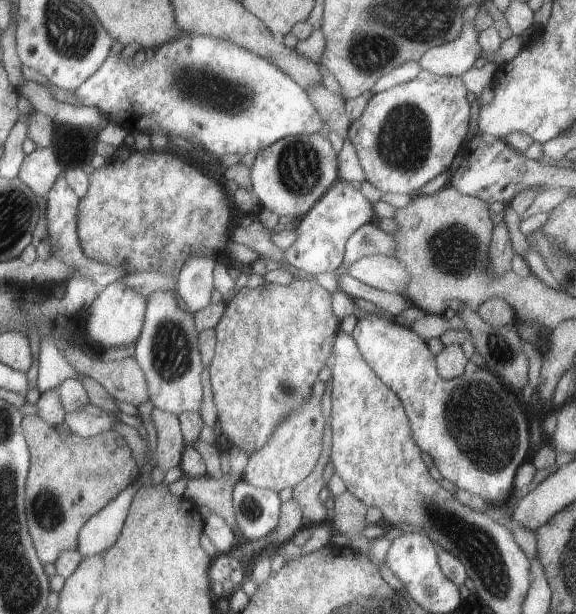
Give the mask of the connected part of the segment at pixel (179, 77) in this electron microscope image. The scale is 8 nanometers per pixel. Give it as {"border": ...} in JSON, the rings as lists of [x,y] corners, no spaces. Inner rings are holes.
{"border":[[[189,34],[167,41],[154,50],[153,59],[146,59],[141,65],[134,60],[125,61],[121,55],[111,52],[101,67],[75,91],[81,105],[98,108],[104,116],[123,125],[130,133],[179,135],[198,143],[199,149],[209,151],[218,159],[225,153],[258,154],[287,136],[324,133],[323,119],[306,89],[297,85],[287,73],[248,49],[205,35]]]}

